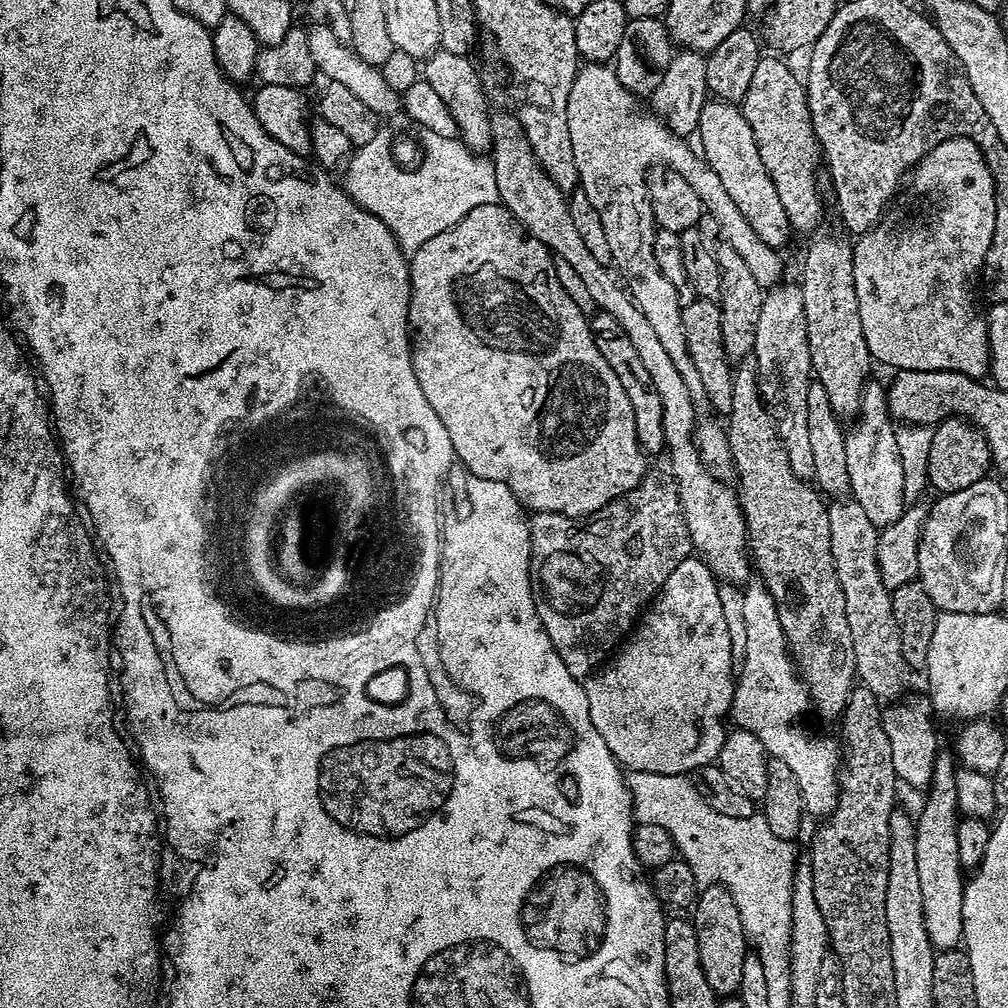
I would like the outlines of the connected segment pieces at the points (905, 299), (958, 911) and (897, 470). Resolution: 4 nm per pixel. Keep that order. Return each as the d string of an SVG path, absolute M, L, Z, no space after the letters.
M955 136L950 138L946 142L942 142L938 146L934 146L934 150L930 150L921 160L916 163L915 168L910 173L910 181L912 185L909 186L908 192L912 197L909 198L908 204L912 207L912 212L908 212L905 216L900 216L897 220L888 220L889 218L881 219L880 223L876 227L871 228L870 231L863 233L859 237L860 241L855 241L852 244L852 261L854 262L854 294L858 294L858 314L862 314L862 334L866 334L866 346L870 350L873 361L879 362L880 360L884 364L889 364L892 370L930 370L931 372L961 372L967 376L973 378L984 378L989 375L990 372L990 359L989 359L989 346L988 346L988 321L980 314L976 309L976 304L972 301L972 284L971 280L977 279L978 273L984 267L984 259L986 258L986 250L990 250L990 242L994 238L994 222L996 221L996 187L994 186L994 178L990 174L990 166L986 162L984 152L977 146L972 140L965 136Z
M935 753L932 761L932 780L926 789L928 797L924 809L915 817L916 841L914 854L918 856L918 883L922 890L922 914L926 920L926 934L930 936L933 949L957 947L964 939L962 926L962 898L966 883L965 873L958 858L958 834L956 822L956 769L953 753Z
M865 383L860 395L860 410L851 421L852 429L847 429L845 440L846 469L849 475L849 493L851 499L856 501L863 513L877 530L898 522L906 507L904 499L904 475L902 474L902 462L898 454L896 444L897 425L888 413L888 393L885 385Z

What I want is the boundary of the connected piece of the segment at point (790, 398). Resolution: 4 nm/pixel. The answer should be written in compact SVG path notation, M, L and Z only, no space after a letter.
M781 282L764 293L762 314L758 314L758 330L754 338L752 356L762 367L777 372L781 382L784 383L784 401L780 404L776 431L780 433L780 441L784 443L790 470L794 470L794 474L798 477L812 478L813 455L806 431L806 396L812 376L810 346L806 334L806 318L802 310L802 294L799 287L790 288L786 284Z

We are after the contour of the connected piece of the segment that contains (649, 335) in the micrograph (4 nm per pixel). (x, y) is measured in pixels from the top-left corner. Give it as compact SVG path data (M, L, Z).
M511 111L492 112L490 159L494 166L494 178L498 178L499 203L508 208L514 218L518 218L520 225L530 235L545 244L556 260L565 260L573 268L574 274L578 274L578 278L582 278L586 285L593 305L608 314L618 326L622 326L634 350L638 350L642 366L646 366L646 374L650 374L650 382L654 390L658 390L658 398L662 398L664 447L666 456L672 459L670 475L678 486L682 514L695 555L707 564L717 581L728 586L743 585L749 579L748 572L750 576L748 525L744 523L744 511L740 509L737 493L733 489L731 492L722 481L712 477L715 475L696 448L694 429L698 423L698 408L693 404L690 390L686 390L686 382L682 382L682 376L678 374L678 368L671 361L670 354L666 354L658 334L654 334L650 322L646 322L646 314L638 310L623 283L606 265L598 262L598 258L594 258L594 254L590 254L590 250L582 243L578 226L574 226L570 219L565 193L544 172L538 158L534 158L530 142L526 142L524 137L524 127Z

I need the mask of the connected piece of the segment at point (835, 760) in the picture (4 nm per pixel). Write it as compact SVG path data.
M752 583L742 592L745 654L739 661L738 675L734 680L730 720L736 728L745 728L754 734L769 757L784 760L786 766L794 770L805 813L809 817L827 818L838 807L838 769L842 763L842 752L835 739L811 736L802 725L796 724L803 718L804 711L809 711L808 689L788 655L788 644L776 618L772 595L763 584Z

